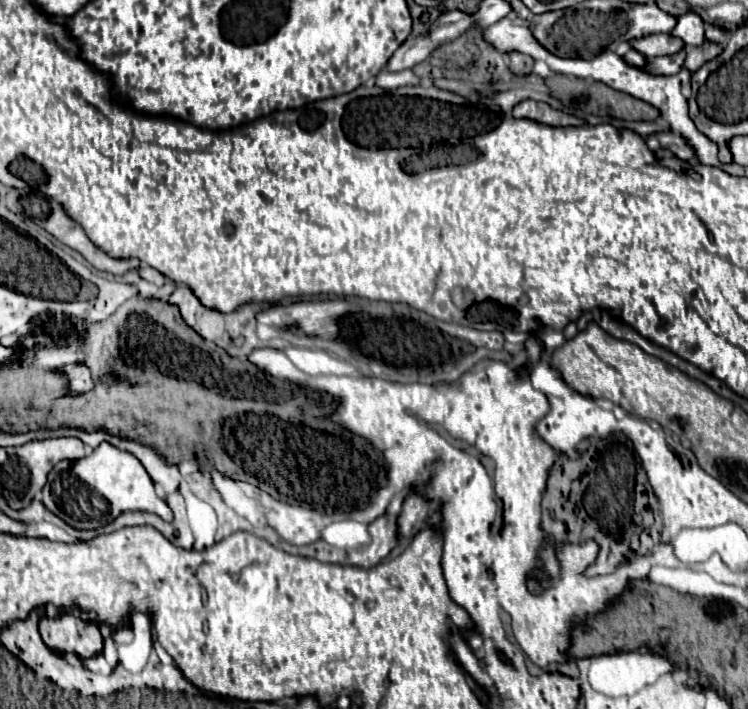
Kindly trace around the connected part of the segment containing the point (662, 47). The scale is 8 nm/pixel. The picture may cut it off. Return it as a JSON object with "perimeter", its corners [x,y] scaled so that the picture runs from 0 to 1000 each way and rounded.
{"perimeter":[[[864,49],[864,55],[848,55],[848,61],[842,61],[842,66],[848,66],[850,72],[856,72],[864,80],[882,80],[882,78],[901,78],[904,72],[909,72],[914,66],[912,55],[904,55],[901,49]]]}

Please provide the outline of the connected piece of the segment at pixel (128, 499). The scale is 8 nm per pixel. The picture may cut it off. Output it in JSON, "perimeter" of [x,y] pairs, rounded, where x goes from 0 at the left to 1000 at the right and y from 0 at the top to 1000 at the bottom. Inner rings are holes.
{"perimeter":[[[136,622],[120,642],[102,650],[78,650],[56,690],[56,709],[102,746],[131,746],[155,732],[163,721],[198,721],[230,735],[230,718],[217,707],[193,656],[174,636]]]}

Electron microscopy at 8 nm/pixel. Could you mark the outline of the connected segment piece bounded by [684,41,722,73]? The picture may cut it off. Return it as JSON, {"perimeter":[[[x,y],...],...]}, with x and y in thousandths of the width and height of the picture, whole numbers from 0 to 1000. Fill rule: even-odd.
{"perimeter":[[[941,58],[941,63],[936,63],[936,66],[922,66],[922,69],[920,69],[914,94],[917,94],[922,103],[928,103],[928,100],[933,100],[944,86],[955,83],[955,80],[963,78],[963,75],[965,75],[965,63]]]}

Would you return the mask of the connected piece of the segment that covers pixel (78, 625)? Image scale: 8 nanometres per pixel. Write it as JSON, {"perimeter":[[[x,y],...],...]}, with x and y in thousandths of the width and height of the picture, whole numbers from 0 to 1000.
{"perimeter":[[[80,865],[75,870],[56,867],[51,884],[53,884],[53,896],[56,896],[59,907],[70,915],[75,913],[80,921],[99,921],[104,927],[120,927],[136,915],[136,896],[134,896],[131,882],[118,873],[104,870],[99,865]]]}

